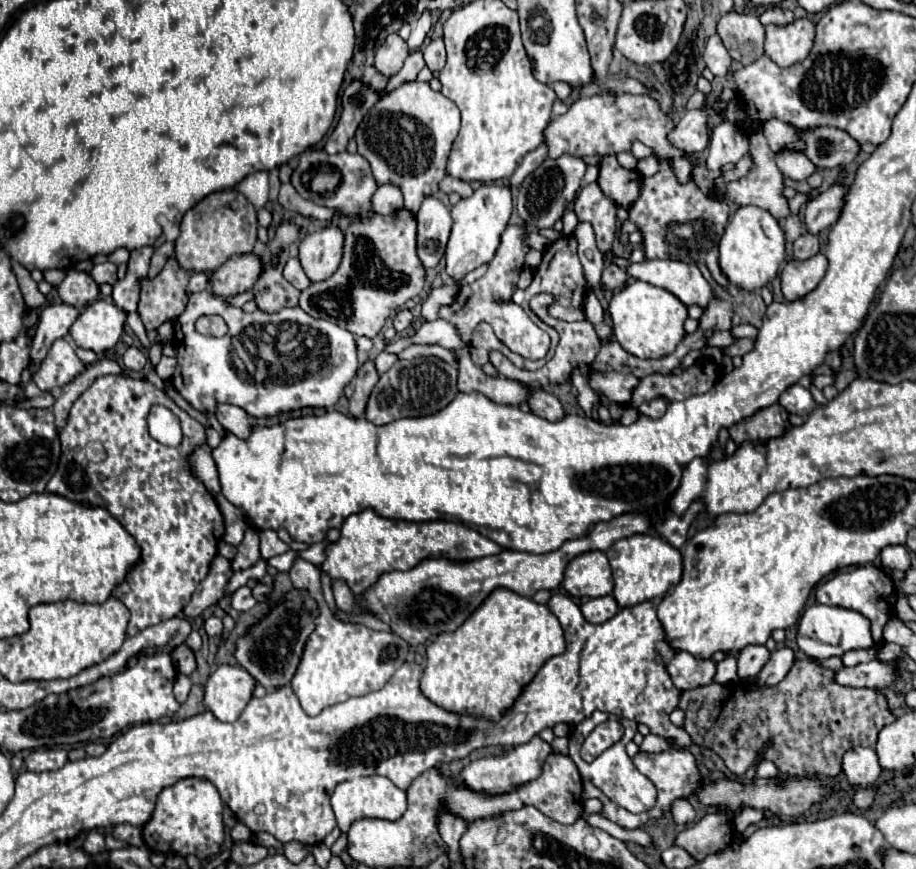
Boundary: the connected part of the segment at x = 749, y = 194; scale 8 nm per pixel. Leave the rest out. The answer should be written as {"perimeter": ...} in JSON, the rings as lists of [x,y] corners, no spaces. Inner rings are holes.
{"perimeter":[[[763,132],[753,134],[749,140],[751,140],[751,156],[753,156],[755,168],[747,176],[743,176],[743,178],[739,178],[735,182],[727,182],[725,192],[739,206],[753,204],[753,206],[769,210],[777,220],[781,220],[781,218],[785,218],[789,214],[789,206],[787,206],[787,198],[781,196],[781,192],[783,192],[783,174],[779,172],[779,168],[775,164],[775,154],[767,146],[767,140],[765,140]]]}

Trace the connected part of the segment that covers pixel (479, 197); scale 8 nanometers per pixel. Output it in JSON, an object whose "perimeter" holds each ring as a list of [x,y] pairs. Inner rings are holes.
{"perimeter":[[[481,184],[473,196],[461,198],[451,208],[453,228],[447,242],[447,272],[453,280],[461,280],[467,272],[475,270],[477,266],[489,262],[495,256],[495,250],[499,246],[499,238],[503,230],[507,228],[509,216],[513,212],[513,198],[509,186],[499,184]]]}

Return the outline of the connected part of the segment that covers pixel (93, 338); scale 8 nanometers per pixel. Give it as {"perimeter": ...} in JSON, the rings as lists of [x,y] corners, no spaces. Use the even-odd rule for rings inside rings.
{"perimeter":[[[105,300],[93,302],[71,326],[77,346],[93,352],[109,352],[123,334],[125,312]]]}

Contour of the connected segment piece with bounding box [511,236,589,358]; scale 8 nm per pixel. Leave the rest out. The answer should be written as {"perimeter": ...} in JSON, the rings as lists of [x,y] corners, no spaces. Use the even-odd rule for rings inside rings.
{"perimeter":[[[561,236],[557,242],[553,242],[549,248],[547,248],[547,252],[543,254],[543,262],[537,266],[537,270],[535,270],[535,276],[533,276],[533,282],[529,284],[529,288],[525,288],[525,290],[515,290],[513,292],[513,296],[511,296],[511,302],[515,302],[515,304],[519,304],[527,314],[529,314],[529,318],[541,328],[541,330],[545,330],[549,336],[551,336],[551,350],[549,350],[549,358],[553,356],[553,352],[555,352],[555,348],[557,348],[557,342],[559,342],[559,334],[557,332],[553,332],[553,328],[551,326],[547,326],[547,324],[543,324],[533,312],[529,312],[529,300],[535,296],[535,294],[539,294],[539,292],[549,292],[549,294],[553,294],[557,300],[549,306],[549,314],[553,316],[553,318],[559,318],[559,320],[567,320],[567,322],[573,322],[573,320],[585,320],[585,312],[583,312],[583,296],[585,296],[585,292],[589,290],[589,284],[587,284],[587,280],[585,280],[585,274],[583,274],[583,266],[579,264],[579,258],[577,258],[577,240],[573,238],[573,236]]]}

